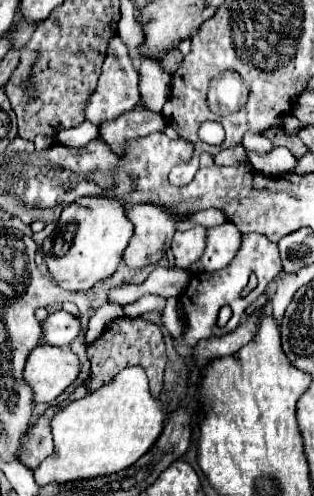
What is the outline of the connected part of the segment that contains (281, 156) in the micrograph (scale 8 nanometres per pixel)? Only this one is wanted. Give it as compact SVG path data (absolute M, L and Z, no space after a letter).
M273 147L273 151L269 151L267 155L255 155L255 153L247 153L247 155L249 155L253 169L267 177L279 177L285 173L293 173L297 167L297 159L285 147Z

